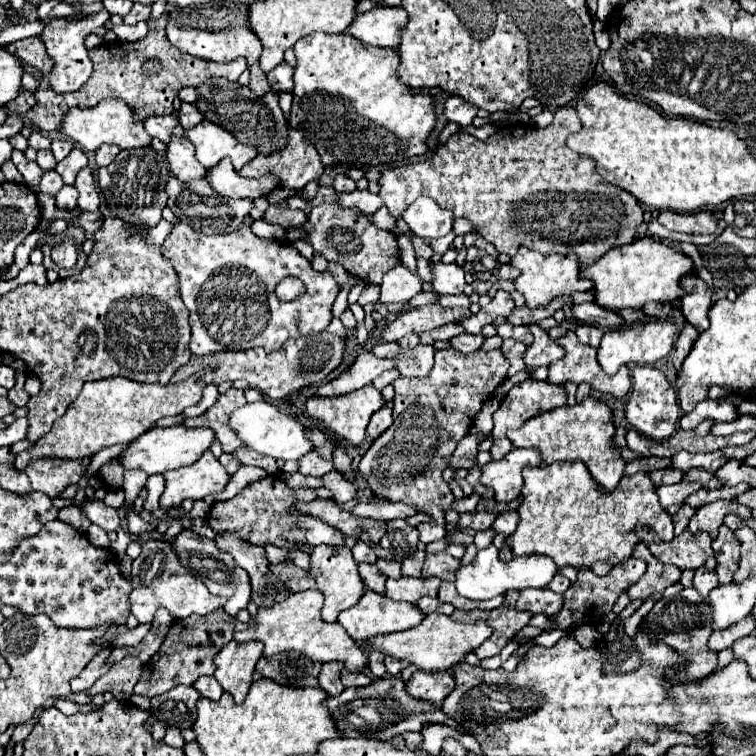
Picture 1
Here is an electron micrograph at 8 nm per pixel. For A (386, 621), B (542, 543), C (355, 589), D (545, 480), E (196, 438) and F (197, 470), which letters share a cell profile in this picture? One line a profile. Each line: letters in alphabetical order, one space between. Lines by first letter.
A
B D
C
E
F

